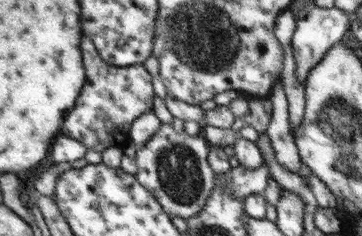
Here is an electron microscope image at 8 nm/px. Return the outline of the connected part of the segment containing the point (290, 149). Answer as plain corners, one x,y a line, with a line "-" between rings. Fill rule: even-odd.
281,83
275,84
269,101
272,104
272,113
264,132
270,139
277,163
285,170
297,174
301,156
298,154
294,137
290,134
288,102

